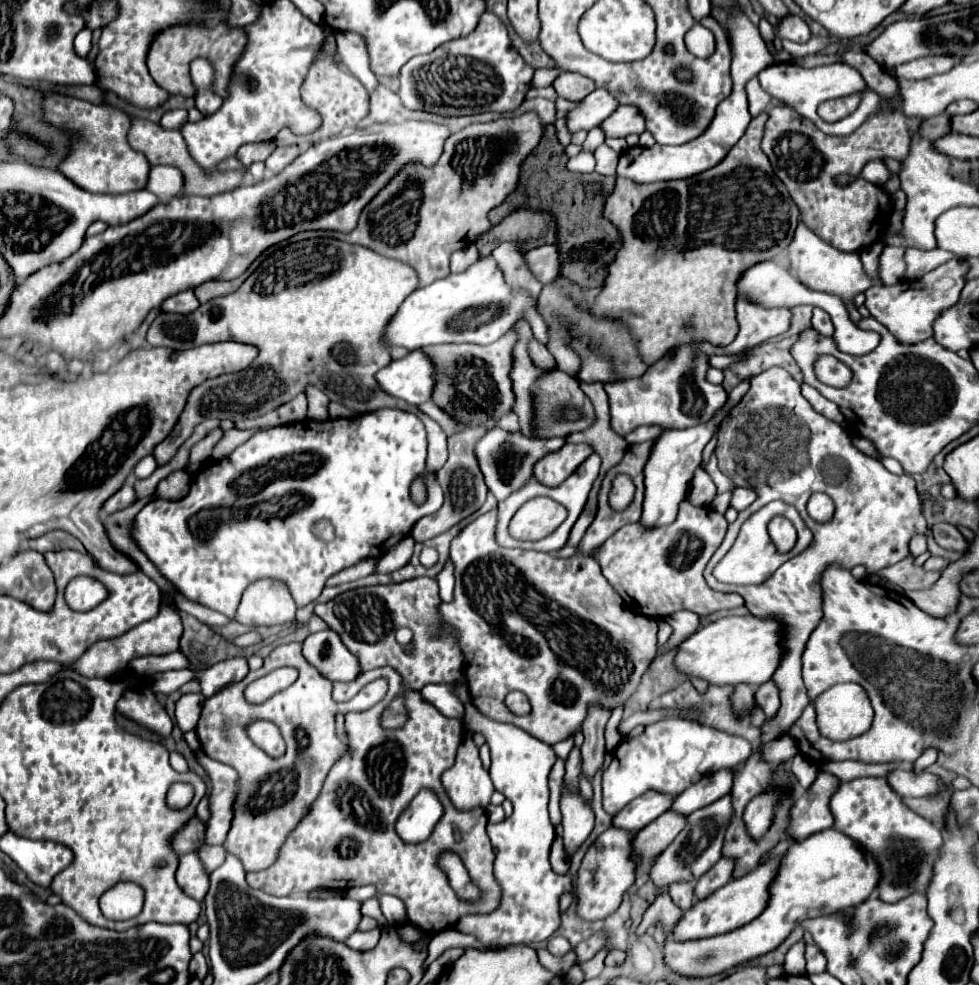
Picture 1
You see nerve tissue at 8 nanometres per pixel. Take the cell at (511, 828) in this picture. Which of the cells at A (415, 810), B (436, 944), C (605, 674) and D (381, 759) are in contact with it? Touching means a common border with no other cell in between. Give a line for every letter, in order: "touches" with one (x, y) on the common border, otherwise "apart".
A: apart
B: touches (473, 935)
C: touches (508, 722)
D: touches (494, 877)

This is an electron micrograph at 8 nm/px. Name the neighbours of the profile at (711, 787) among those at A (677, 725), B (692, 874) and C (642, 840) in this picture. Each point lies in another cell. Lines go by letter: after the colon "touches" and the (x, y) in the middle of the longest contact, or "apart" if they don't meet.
A: touches (702, 778)
B: touches (708, 804)
C: touches (678, 812)

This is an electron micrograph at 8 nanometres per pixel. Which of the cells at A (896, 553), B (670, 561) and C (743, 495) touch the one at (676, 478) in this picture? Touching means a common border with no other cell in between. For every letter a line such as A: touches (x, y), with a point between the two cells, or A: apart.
A: touches (725, 419)
B: touches (666, 524)
C: apart

